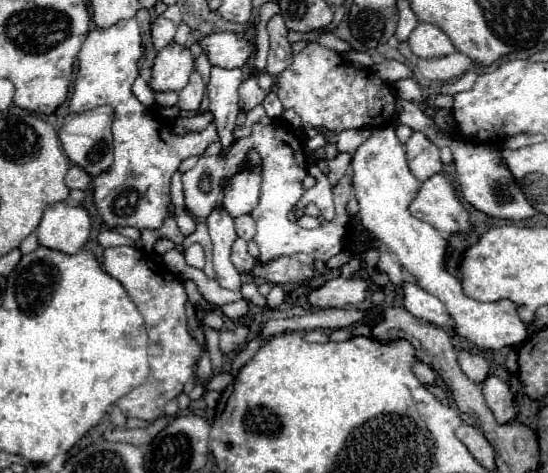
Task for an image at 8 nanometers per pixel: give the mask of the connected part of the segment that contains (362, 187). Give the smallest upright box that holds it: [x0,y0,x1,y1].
[352,125,526,349]

